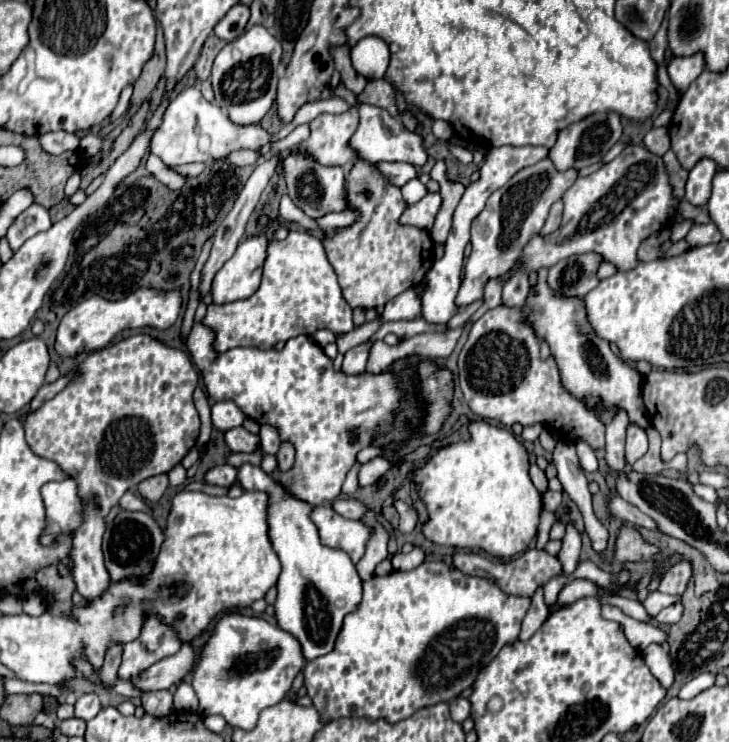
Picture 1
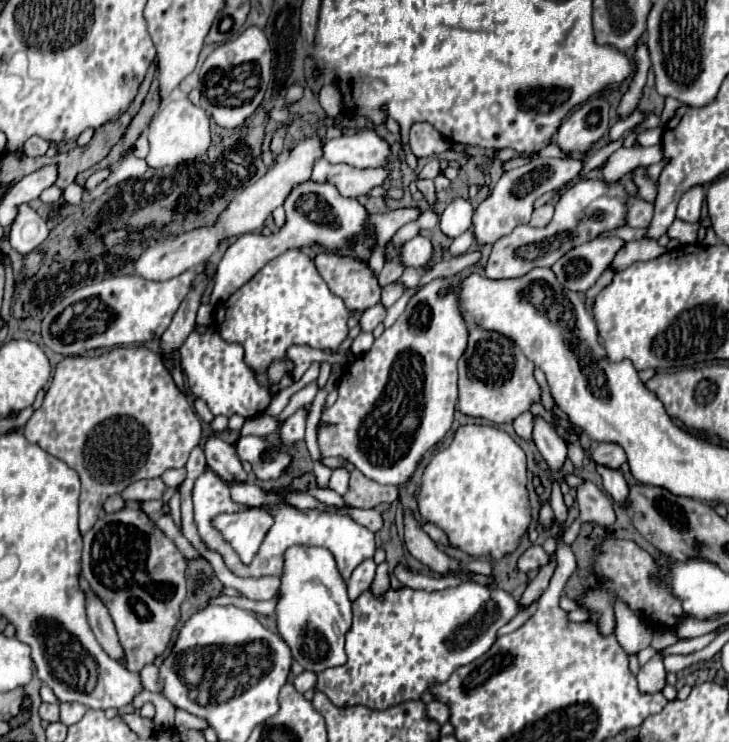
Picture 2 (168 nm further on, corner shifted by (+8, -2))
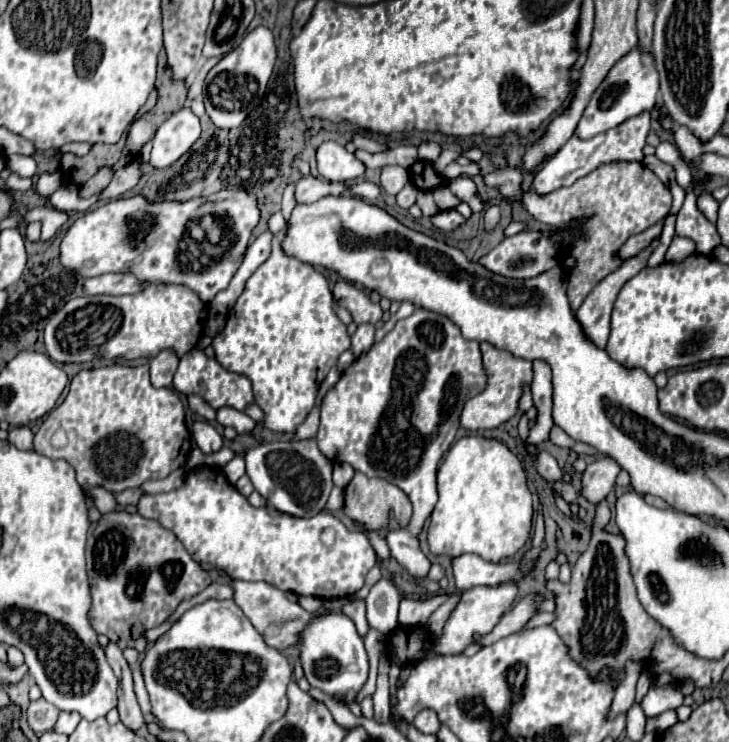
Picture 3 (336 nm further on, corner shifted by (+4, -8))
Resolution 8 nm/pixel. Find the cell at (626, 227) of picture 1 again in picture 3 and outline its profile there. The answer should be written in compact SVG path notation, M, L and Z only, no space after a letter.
M522 231L506 237L480 263L502 277L528 279L556 267L556 245L539 231Z

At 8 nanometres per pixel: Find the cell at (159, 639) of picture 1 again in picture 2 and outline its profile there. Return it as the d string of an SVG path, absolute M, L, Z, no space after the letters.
M124 507L116 513L106 513L84 535L82 575L88 581L90 591L108 607L108 613L118 631L118 639L124 647L128 671L140 671L168 647L172 629L180 617L180 605L188 595L186 567L188 563L178 551L178 547L152 523L152 519L146 513L138 509Z

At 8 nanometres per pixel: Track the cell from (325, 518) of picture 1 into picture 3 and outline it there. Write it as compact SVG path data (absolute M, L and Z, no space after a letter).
M202 465L188 471L180 489L144 495L138 511L170 529L194 561L220 567L234 579L264 581L296 595L350 597L364 587L366 573L378 563L376 551L362 531L350 531L328 511L304 519L272 507L256 509L228 483L220 467Z

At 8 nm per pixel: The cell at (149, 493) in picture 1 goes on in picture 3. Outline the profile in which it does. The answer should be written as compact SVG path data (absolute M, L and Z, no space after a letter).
M126 489L126 491L122 491L122 493L118 493L116 495L116 501L118 501L118 505L120 507L128 507L128 505L138 505L138 501L140 501L140 497L144 495L144 491L142 489Z

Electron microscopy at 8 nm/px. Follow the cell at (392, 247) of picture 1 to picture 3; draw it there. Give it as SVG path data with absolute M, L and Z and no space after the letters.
M342 279L334 285L332 293L334 293L336 303L352 313L354 323L358 323L358 325L378 323L382 319L382 307L378 303L372 303L368 293L362 287Z

